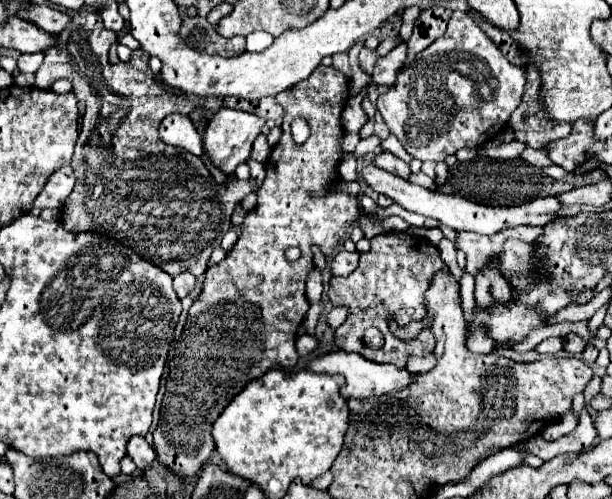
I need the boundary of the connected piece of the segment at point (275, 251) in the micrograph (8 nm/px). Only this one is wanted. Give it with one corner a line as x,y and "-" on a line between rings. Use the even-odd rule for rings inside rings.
318,67
306,81
300,81
298,85
294,85
292,89
286,89
282,93
276,95
276,101
282,105
284,109
284,123
282,123
282,137
280,141
272,147
272,153
270,157
264,161
264,167
266,167
266,179
262,183
262,187
256,191
258,195
258,201
256,201
256,207
252,211
246,213
244,221
242,221
242,231
240,231
240,237
236,241
236,245
230,249
230,253
216,265
210,265
206,275
204,275
204,287
202,287
202,293
200,297
192,303
192,307
188,309
188,319
186,319
186,325
184,325
184,331
180,335
180,339
176,341
174,345
174,357
172,361
168,363
168,377
166,377
166,393
164,393
164,399
162,399
162,413
160,413
160,423
156,425
154,429
154,449
156,449
156,455
158,455
158,461
168,465
172,471
184,475
184,477
192,477
196,475
196,471
200,469
200,465
204,461
208,461
208,457
212,455
214,451
214,439
212,439
212,425
214,421
218,419
218,415
228,407
228,403
252,381
252,379
260,379
266,371
270,369
290,369
296,365
298,361
298,353
296,353
296,331
298,327
302,325
304,317
306,317
306,311
310,307
308,303
308,297
306,297
306,279
308,279
308,273
310,269
314,267
314,253
312,253
312,245
316,245
326,257
328,253
334,253
338,241
346,235
348,227
358,219
360,215
360,207
358,207
358,199
354,195
348,195
344,191
334,191
334,185
338,183
340,175
338,175
338,165
342,161
342,137
344,137
344,127
342,127
342,109
346,105
350,97
350,79
340,73
338,69
334,67
-
294,117
304,117
308,119
308,125
310,125
310,137
302,143
302,145
296,145
292,141
292,133
290,133
290,123
294,121
-
288,247
298,247
300,249
300,259
298,261
288,261
286,259
286,249

